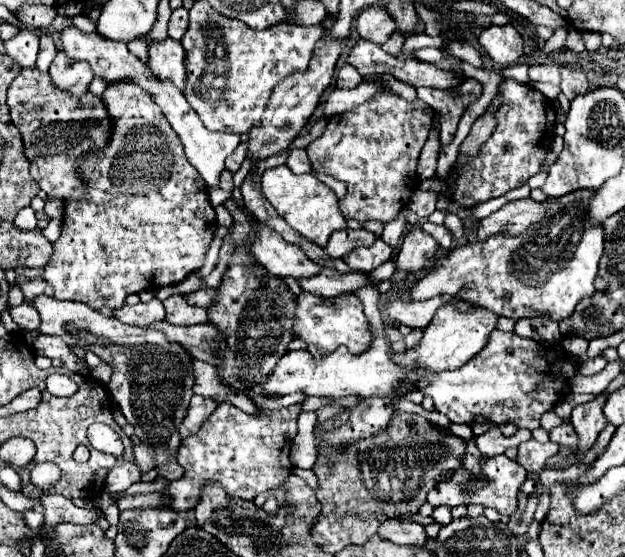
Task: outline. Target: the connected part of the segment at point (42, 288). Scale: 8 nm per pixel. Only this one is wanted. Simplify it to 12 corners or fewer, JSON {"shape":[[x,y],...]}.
{"shape":[[16,276],[24,298],[52,296],[52,286],[42,276]]}

